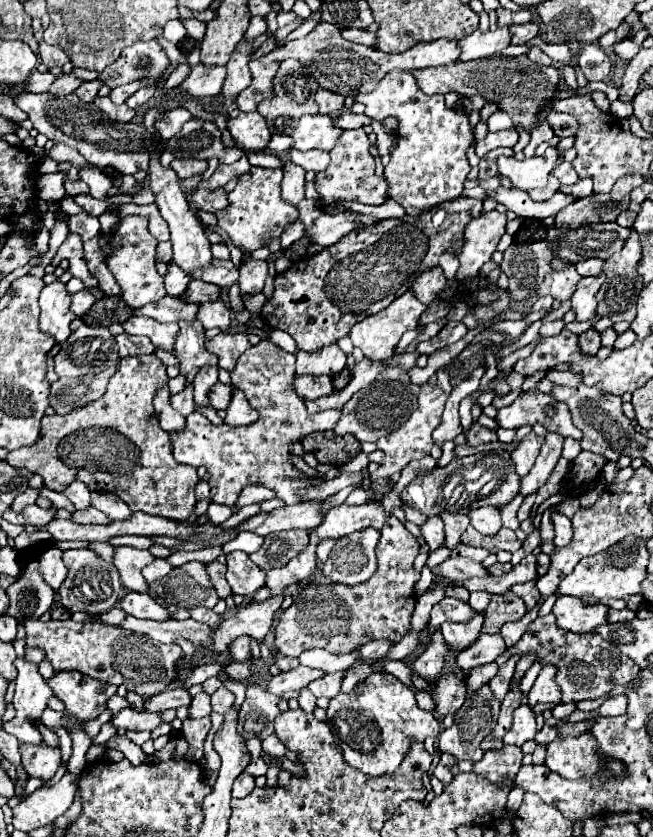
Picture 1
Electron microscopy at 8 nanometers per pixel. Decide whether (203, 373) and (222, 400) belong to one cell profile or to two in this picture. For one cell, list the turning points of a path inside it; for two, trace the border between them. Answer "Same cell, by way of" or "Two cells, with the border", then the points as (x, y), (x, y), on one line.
Two cells, with the border (211, 407), (209, 395), (211, 394), (211, 389), (219, 382)

